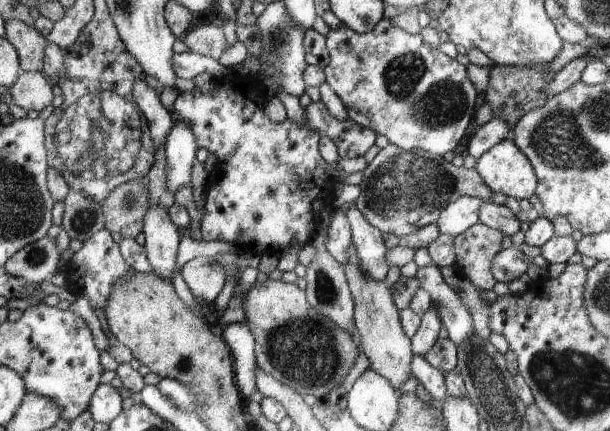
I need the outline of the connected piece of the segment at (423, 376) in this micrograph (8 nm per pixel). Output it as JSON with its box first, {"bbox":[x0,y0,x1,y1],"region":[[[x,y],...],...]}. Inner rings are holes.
{"bbox":[411,355,448,403],"region":[[[414,355],[411,360],[411,374],[430,394],[432,400],[441,403],[448,396],[445,374],[436,370],[422,355]]]}

